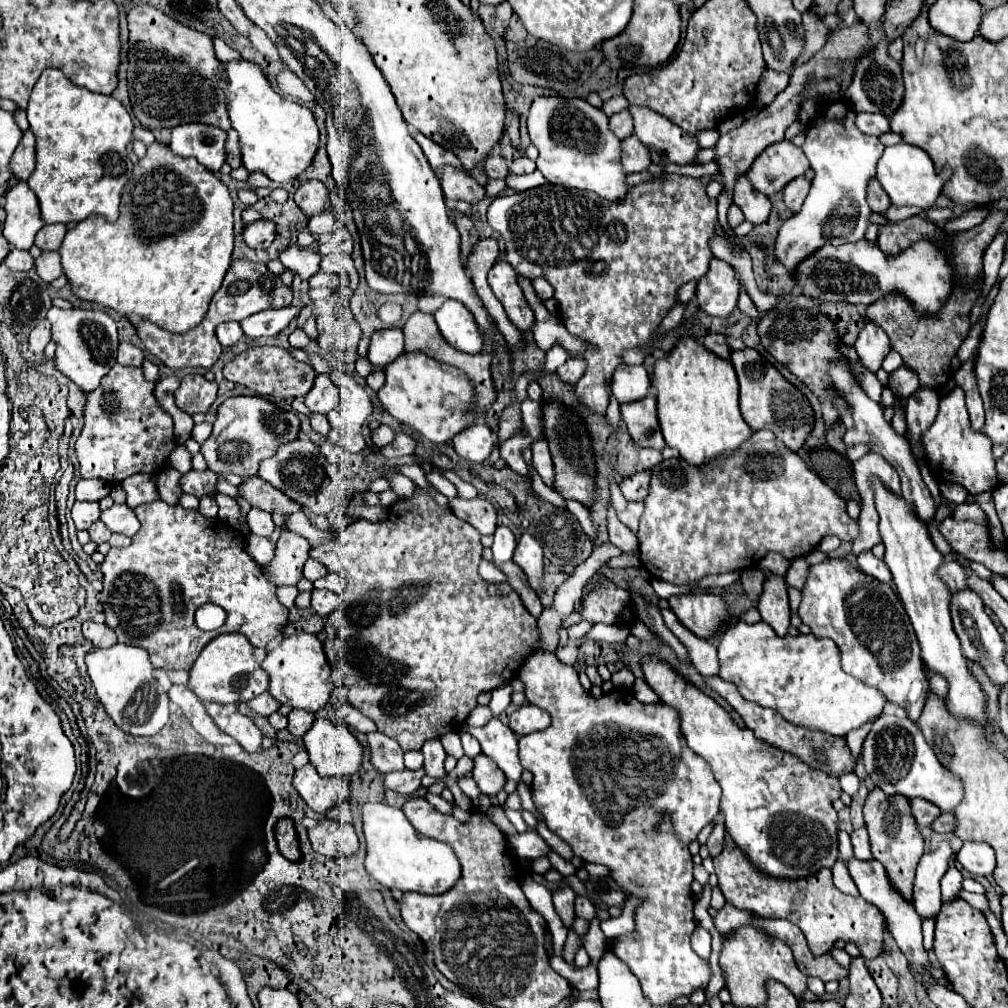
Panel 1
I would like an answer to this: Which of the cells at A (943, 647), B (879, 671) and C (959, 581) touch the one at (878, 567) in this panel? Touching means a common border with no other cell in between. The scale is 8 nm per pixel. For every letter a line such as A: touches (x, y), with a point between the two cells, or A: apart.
A: touches (888, 569)
B: touches (870, 575)
C: apart

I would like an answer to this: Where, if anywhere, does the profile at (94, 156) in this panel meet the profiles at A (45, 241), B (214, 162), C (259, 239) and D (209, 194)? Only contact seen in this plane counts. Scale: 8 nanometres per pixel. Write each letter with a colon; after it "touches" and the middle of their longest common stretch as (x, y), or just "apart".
A: touches (56, 223)
B: apart
C: apart
D: touches (118, 206)

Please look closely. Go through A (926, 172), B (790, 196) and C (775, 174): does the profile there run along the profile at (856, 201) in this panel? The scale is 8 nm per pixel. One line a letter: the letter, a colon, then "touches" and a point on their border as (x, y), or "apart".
A: touches (878, 162)
B: touches (804, 198)
C: touches (806, 157)

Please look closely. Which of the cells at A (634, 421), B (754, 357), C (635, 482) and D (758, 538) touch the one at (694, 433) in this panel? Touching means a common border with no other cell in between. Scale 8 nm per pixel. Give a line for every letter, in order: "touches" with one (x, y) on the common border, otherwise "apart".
A: touches (657, 418)
B: touches (739, 396)
C: apart
D: touches (717, 457)

